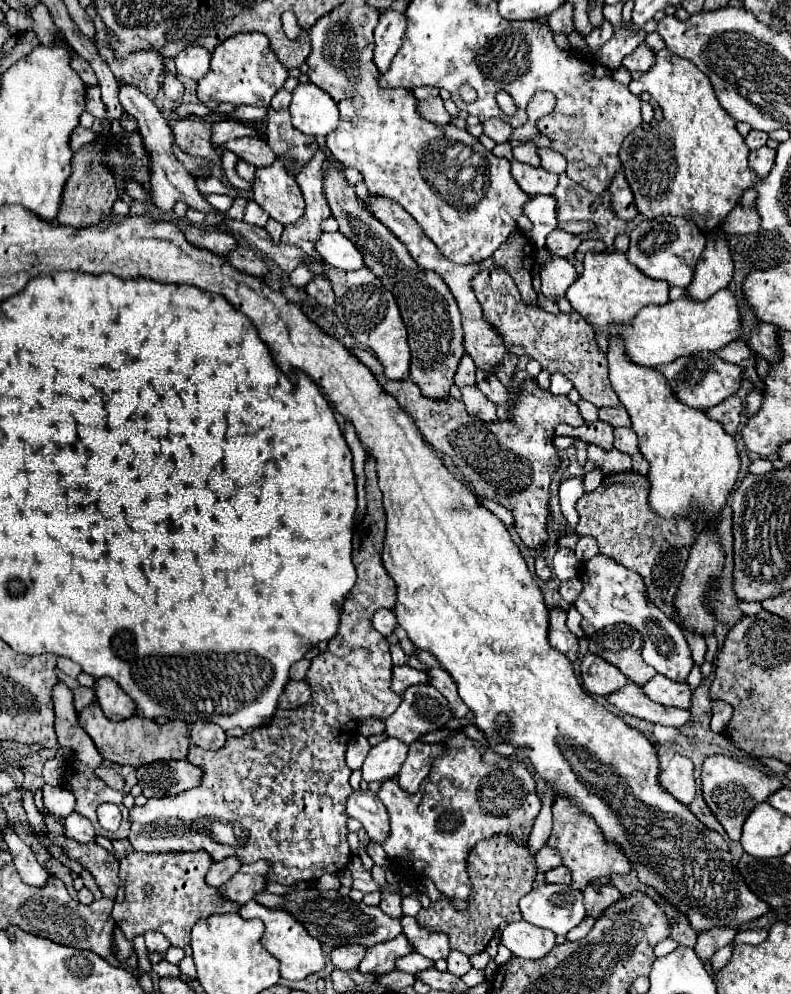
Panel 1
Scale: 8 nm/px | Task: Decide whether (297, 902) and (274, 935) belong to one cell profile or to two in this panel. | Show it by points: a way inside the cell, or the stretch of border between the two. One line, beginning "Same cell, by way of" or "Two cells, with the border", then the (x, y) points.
Two cells, with the border (281, 909), (293, 915), (294, 919), (299, 921), (306, 928), (306, 931), (312, 937), (321, 941), (322, 944)

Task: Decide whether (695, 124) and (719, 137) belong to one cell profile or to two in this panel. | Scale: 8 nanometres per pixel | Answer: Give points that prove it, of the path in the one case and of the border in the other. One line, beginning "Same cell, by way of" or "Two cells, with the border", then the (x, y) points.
Same cell, by way of (708, 137)

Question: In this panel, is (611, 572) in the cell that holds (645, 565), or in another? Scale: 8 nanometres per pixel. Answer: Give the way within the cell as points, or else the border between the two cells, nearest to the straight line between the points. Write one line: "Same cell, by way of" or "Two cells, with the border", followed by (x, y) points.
Two cells, with the border (599, 554), (611, 557), (616, 563), (620, 563), (626, 569), (639, 573), (644, 580), (648, 599), (655, 603), (660, 611), (677, 620)

